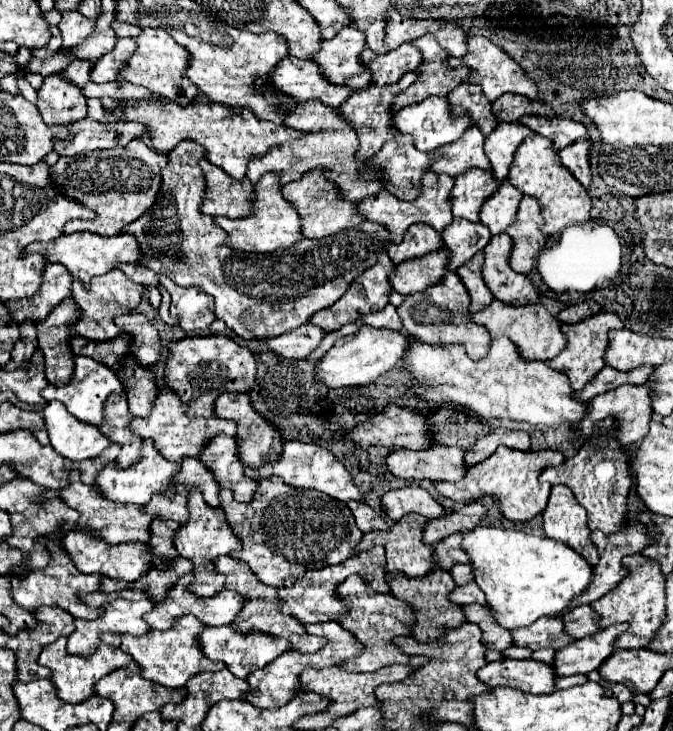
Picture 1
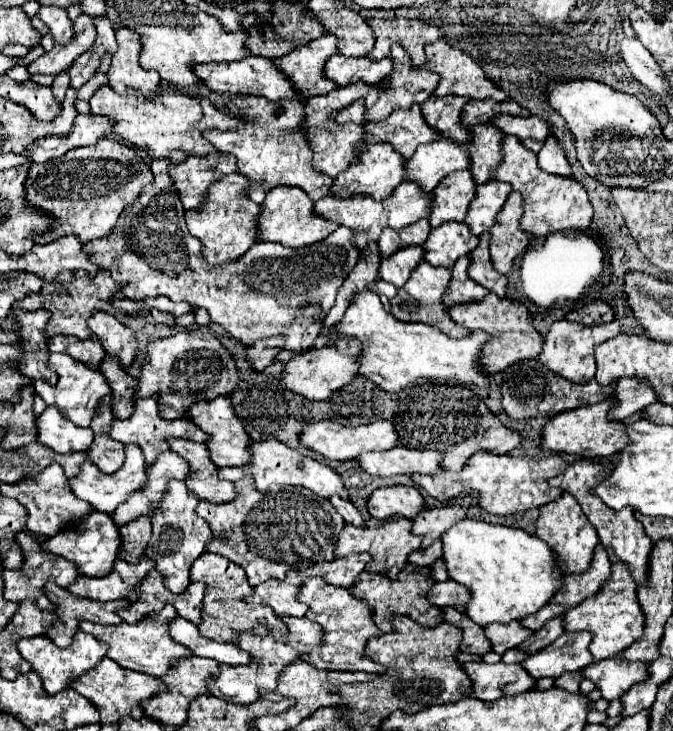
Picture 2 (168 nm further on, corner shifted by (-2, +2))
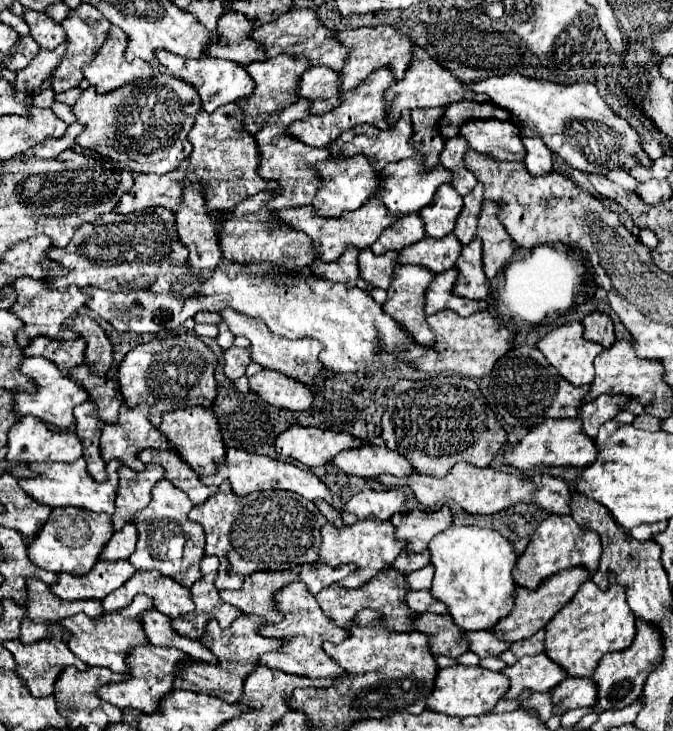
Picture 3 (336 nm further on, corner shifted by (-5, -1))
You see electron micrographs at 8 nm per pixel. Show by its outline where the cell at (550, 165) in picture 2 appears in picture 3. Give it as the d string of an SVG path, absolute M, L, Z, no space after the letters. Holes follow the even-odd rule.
M526 136L524 148L526 148L524 164L532 176L542 176L552 172L552 152L544 146L544 142L538 136L530 136L530 138Z

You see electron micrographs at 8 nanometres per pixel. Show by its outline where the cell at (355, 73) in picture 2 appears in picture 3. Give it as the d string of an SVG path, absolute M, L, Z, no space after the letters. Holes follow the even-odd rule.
M324 66L308 68L300 78L300 98L312 100L310 114L324 114L340 104L340 76Z

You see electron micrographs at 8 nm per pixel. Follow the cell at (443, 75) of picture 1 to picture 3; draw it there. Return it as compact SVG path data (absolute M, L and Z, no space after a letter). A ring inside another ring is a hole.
M380 68L374 70L364 82L360 82L360 86L356 86L350 92L344 92L344 98L340 98L340 106L324 112L320 116L310 116L308 120L296 120L288 126L290 136L298 138L300 142L312 146L312 148L324 148L328 142L334 142L342 132L358 126L358 124L370 124L376 126L378 130L388 128L386 126L386 102L384 102L384 90L390 88L392 84L396 84L396 78L392 76L392 72L388 68Z

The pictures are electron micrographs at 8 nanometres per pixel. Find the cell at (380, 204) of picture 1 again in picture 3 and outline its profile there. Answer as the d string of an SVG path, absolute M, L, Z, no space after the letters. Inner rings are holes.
M370 198L370 202L366 206L354 210L354 212L342 214L340 218L320 218L320 216L314 214L312 206L274 210L274 218L278 222L286 224L288 228L294 228L294 230L300 230L300 232L308 234L312 238L312 244L314 244L314 250L316 250L316 258L320 258L322 262L338 260L346 246L370 248L372 242L396 220L396 216L390 216L390 212L384 208L382 202L378 202L378 198Z

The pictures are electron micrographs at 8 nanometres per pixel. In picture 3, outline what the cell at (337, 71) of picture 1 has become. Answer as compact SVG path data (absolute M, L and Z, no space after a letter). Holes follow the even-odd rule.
M278 54L276 58L270 60L262 60L262 62L252 62L246 72L250 74L250 78L254 80L254 94L250 94L248 98L240 98L236 100L236 104L240 104L240 108L244 110L244 130L248 130L248 134L256 132L256 116L258 114L270 114L270 112L280 112L284 106L290 106L298 100L296 88L300 82L300 76L304 74L304 70L308 70L308 60L306 58L288 58L286 54Z

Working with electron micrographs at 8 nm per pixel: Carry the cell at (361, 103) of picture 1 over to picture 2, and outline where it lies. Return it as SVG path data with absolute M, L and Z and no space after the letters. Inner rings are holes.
M353 83L349 87L339 87L327 95L319 95L319 97L309 97L305 111L307 111L307 137L309 143L315 149L315 157L313 157L313 167L317 167L317 171L323 171L331 177L339 175L345 167L349 167L349 163L353 163L353 159L357 159L359 151L365 151L367 143L363 141L365 137L365 125L357 125L357 123L337 123L333 119L333 113L349 107L351 103L363 99L365 107L373 107L373 103L377 101L377 95L381 95L381 91L387 91L389 87L383 83L377 83L375 87L369 87L365 83Z

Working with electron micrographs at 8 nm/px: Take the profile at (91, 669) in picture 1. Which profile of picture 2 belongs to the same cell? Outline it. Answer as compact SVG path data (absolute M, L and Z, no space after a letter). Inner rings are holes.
M79 631L75 635L73 645L67 647L67 649L59 649L45 635L31 637L31 639L21 639L17 643L17 649L33 665L33 669L41 675L43 687L49 695L57 695L57 693L65 691L69 687L69 683L73 683L73 679L79 679L85 671L91 671L93 667L97 667L97 663L105 657L105 643L101 643L99 639L93 639L93 635L87 635L83 631Z

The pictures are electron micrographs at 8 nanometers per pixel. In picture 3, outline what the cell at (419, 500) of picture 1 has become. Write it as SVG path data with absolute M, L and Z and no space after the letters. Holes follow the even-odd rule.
M362 490L360 494L352 496L340 510L342 520L346 524L354 524L358 520L376 518L380 522L386 522L396 514L404 504L404 492L402 490Z

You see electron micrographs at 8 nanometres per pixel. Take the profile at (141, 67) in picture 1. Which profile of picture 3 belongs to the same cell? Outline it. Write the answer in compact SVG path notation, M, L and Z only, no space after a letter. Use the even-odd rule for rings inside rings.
M110 26L104 46L96 52L96 58L84 66L84 78L96 88L98 94L112 92L128 82L146 80L152 76L152 68L146 62L126 62L124 50L128 46L126 34L118 26Z

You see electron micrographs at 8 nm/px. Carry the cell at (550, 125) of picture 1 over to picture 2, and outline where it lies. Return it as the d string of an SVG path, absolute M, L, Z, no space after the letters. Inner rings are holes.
M501 115L501 117L493 119L491 123L497 125L503 133L519 137L523 141L523 145L527 149L531 149L533 153L541 151L541 147L545 145L545 139L553 133L551 125L547 121L541 121L537 115L531 115L531 117Z

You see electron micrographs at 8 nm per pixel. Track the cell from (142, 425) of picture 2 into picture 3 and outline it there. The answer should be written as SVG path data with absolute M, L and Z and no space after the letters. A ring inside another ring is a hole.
M126 404L120 406L120 412L118 412L118 420L114 424L104 424L102 426L102 434L100 434L100 456L104 458L104 462L110 462L110 460L120 460L124 464L128 464L128 468L132 470L144 470L146 466L136 458L136 454L144 448L168 448L170 450L170 444L168 440L164 440L164 434L150 424L148 420L148 406L146 404L140 404L136 408L128 408Z

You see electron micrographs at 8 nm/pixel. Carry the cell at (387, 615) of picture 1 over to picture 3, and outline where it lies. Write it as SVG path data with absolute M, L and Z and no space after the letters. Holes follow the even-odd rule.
M290 582L288 586L276 590L274 610L278 610L284 618L278 624L266 626L262 630L262 634L268 638L282 640L284 644L276 652L262 654L260 666L266 666L270 670L282 670L288 674L306 676L306 678L336 678L336 676L344 674L344 670L340 670L340 666L332 658L328 658L328 654L322 650L322 642L338 644L348 636L348 632L344 628L338 628L324 616L316 598L306 590L306 586L302 582Z

